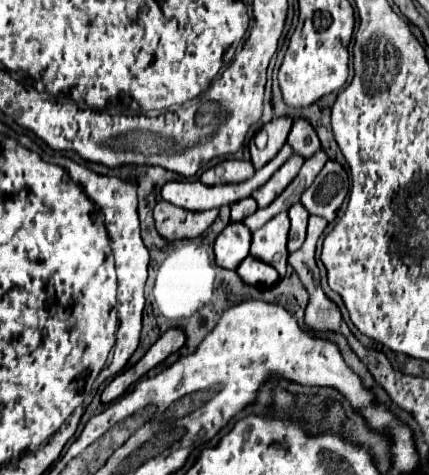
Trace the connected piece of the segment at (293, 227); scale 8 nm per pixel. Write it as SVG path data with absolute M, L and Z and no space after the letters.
M294 203L292 209L288 209L290 217L290 237L288 237L288 251L296 251L304 239L306 239L306 223L308 223L308 211L300 205Z

